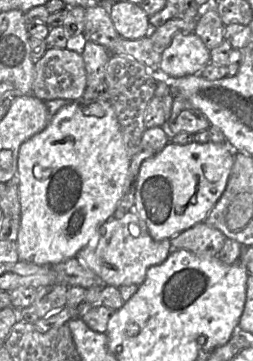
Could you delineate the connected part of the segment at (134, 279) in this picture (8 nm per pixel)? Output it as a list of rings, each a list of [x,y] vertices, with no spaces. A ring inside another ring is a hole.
[[[133,210],[127,212],[122,218],[111,218],[104,222],[98,228],[94,239],[81,249],[75,258],[96,273],[106,285],[140,286],[145,280],[147,270],[151,266],[163,263],[172,250],[170,239],[154,240],[145,222]]]

